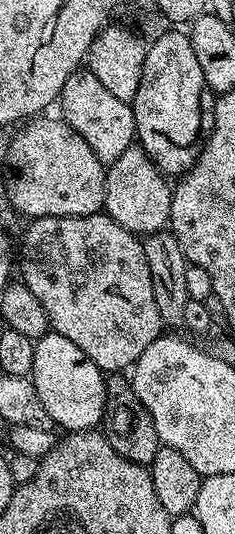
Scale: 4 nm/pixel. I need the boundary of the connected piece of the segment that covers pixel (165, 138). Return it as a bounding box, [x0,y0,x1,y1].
[133,30,217,178]

